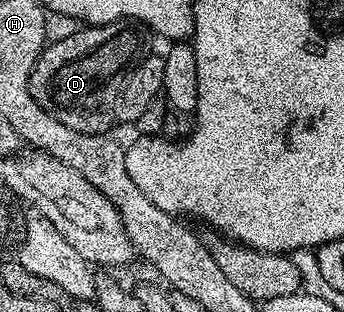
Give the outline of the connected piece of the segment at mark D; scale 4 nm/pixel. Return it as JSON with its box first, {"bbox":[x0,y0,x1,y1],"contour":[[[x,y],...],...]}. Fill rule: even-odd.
{"bbox":[28,21,136,134],"contour":[[[120,21],[80,27],[77,33],[45,45],[28,77],[32,98],[58,123],[74,131],[107,134],[114,125],[114,99],[120,90],[116,78],[129,68],[136,53],[136,33],[131,27]],[[111,77],[116,78],[108,81]]]}

